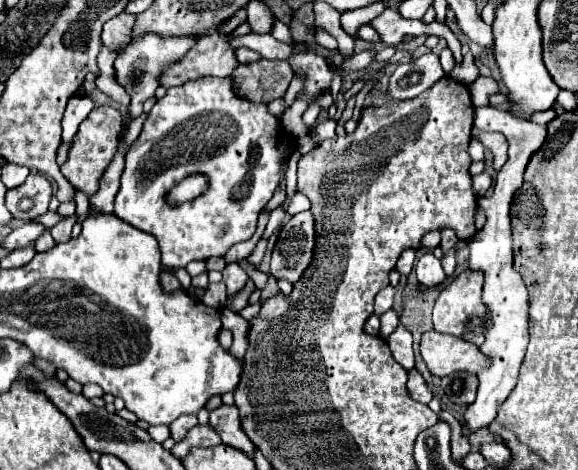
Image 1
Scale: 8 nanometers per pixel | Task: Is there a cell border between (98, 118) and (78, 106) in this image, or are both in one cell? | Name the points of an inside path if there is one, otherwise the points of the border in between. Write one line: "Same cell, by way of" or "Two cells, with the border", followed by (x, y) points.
Two cells, with the border (60, 166), (64, 165), (64, 162), (68, 159), (70, 146), (73, 144), (73, 139), (75, 133), (79, 130), (79, 125), (95, 108)

